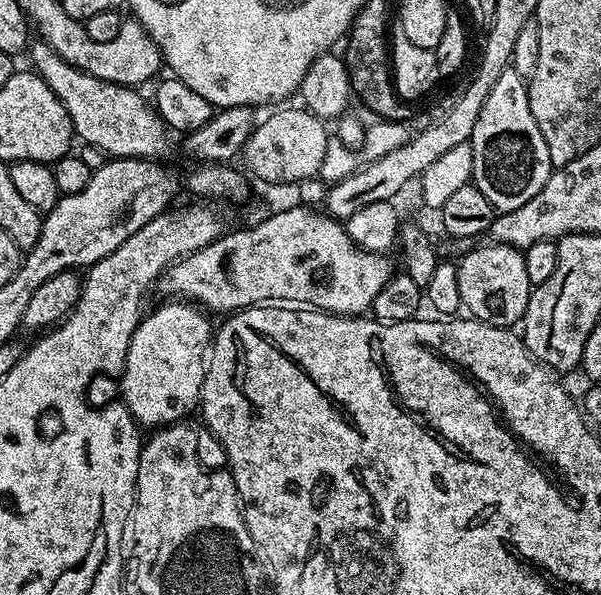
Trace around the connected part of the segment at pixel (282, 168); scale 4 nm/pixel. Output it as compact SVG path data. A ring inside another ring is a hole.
M303 106L284 108L273 116L268 116L253 127L252 137L244 145L243 159L248 159L252 167L251 175L265 180L268 184L299 185L302 180L309 180L317 175L325 157L330 132L324 128L325 121L318 119L313 112Z

